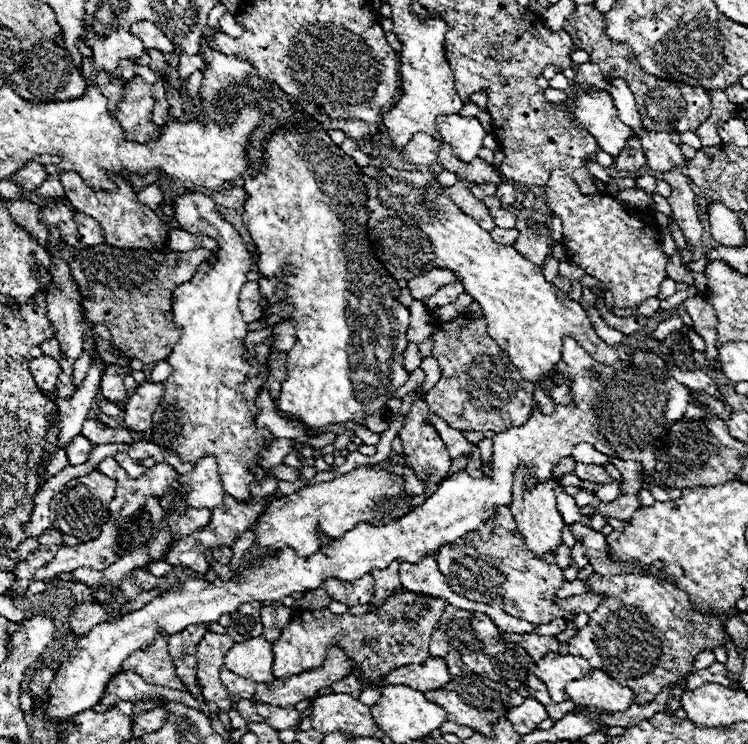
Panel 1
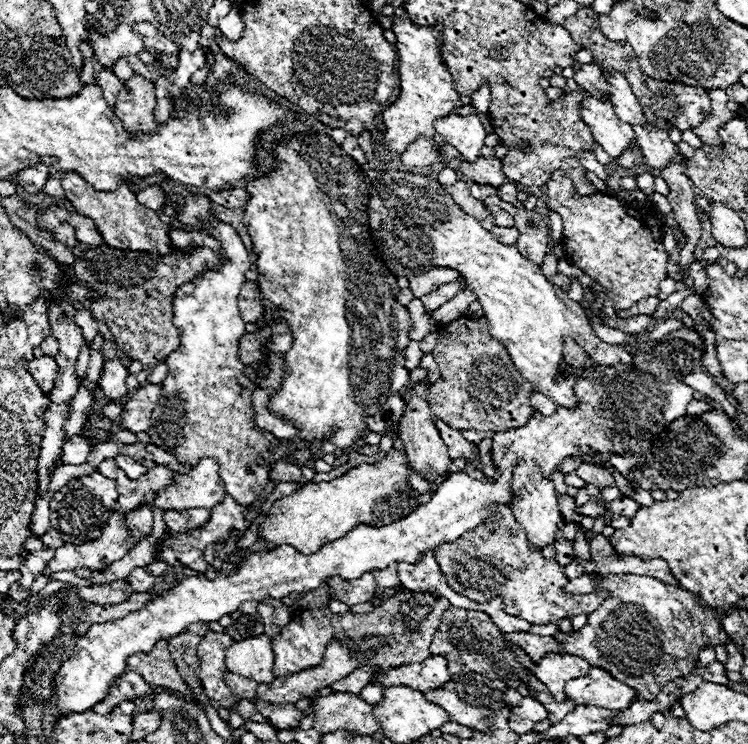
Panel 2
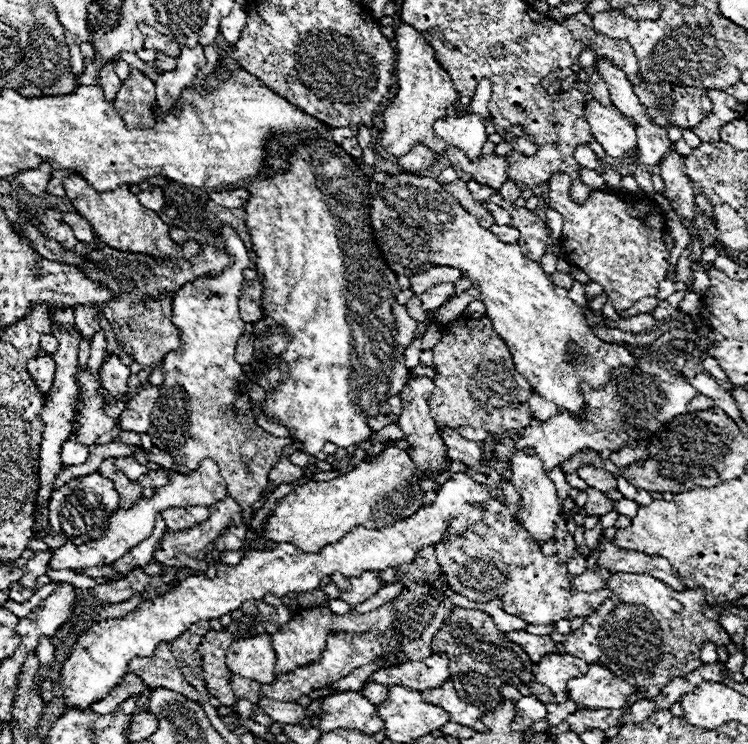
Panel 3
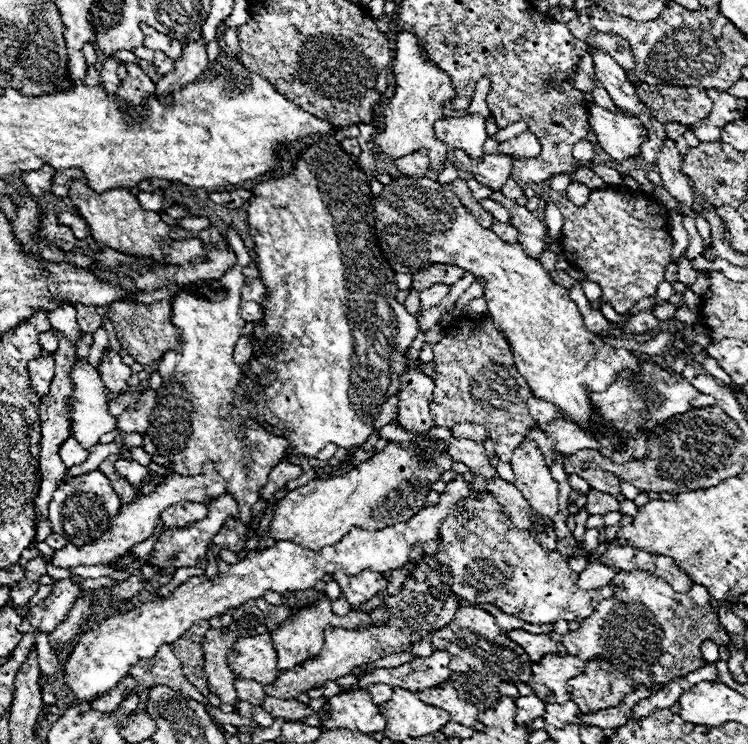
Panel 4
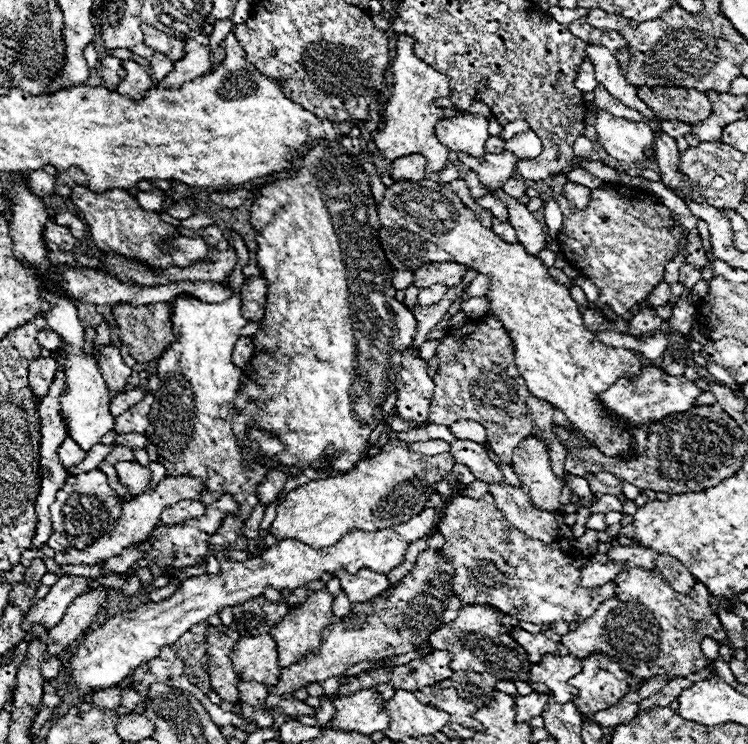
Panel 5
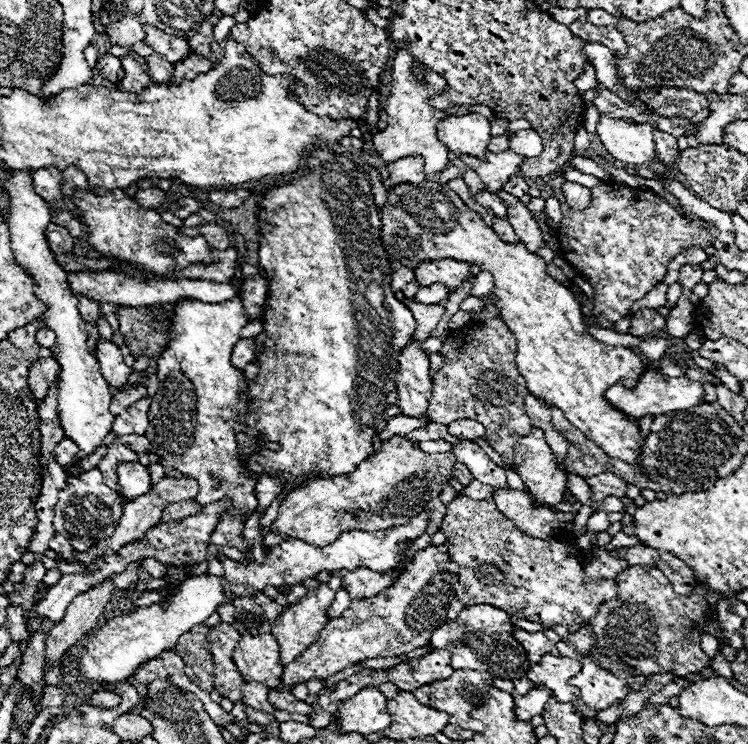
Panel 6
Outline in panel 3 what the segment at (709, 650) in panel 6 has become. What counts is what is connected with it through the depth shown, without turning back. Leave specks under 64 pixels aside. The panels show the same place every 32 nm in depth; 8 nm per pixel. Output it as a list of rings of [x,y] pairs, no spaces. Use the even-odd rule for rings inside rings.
[[[704,642],[700,658],[702,658],[702,664],[712,664],[712,662],[718,662],[718,652],[716,652],[716,644],[712,644],[712,642]]]

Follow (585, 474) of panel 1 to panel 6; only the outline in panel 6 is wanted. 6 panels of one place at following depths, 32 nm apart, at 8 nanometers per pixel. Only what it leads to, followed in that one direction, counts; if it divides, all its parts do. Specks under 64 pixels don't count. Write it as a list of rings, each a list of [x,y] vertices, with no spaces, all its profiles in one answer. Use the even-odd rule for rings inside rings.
[[[599,474],[588,477],[590,486],[590,508],[598,508],[606,496],[626,498],[626,482],[614,474]]]

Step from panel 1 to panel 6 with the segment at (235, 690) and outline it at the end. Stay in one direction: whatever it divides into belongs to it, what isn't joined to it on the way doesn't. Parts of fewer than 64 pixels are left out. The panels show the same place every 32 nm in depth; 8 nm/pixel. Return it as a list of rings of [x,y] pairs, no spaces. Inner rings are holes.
[[[246,682],[242,700],[256,710],[262,710],[262,712],[268,712],[268,714],[276,712],[276,708],[268,702],[268,688],[262,686],[260,682]]]

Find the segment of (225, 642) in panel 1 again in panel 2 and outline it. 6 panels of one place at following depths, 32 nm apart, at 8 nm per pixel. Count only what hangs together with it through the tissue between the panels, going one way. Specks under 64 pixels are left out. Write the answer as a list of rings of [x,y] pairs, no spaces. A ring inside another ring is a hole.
[[[208,630],[202,642],[198,644],[198,658],[200,658],[200,680],[210,700],[216,700],[224,708],[234,706],[234,694],[224,682],[224,654],[228,646],[232,646],[234,638],[230,634],[220,634]]]

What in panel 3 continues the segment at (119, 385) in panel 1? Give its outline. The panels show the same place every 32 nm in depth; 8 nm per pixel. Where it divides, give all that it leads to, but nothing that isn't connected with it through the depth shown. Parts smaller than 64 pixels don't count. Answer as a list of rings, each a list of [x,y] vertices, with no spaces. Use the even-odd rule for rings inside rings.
[[[108,354],[104,358],[104,364],[100,366],[100,380],[104,390],[112,398],[128,394],[128,386],[126,386],[128,376],[130,376],[130,368],[124,366],[116,354]]]

